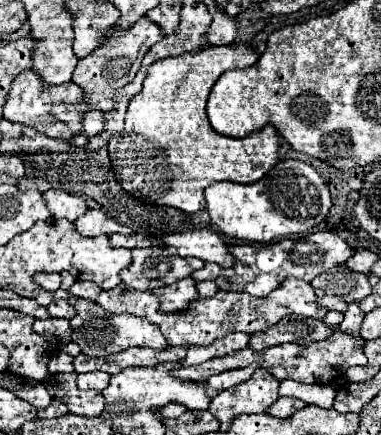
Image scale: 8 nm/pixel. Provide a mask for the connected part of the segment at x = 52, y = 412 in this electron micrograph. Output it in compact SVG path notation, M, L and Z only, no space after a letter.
M52 399L52 403L44 411L38 411L38 417L40 419L46 419L46 417L62 417L66 413L68 413L68 407L64 403L60 403L58 399Z

